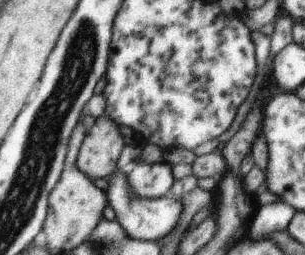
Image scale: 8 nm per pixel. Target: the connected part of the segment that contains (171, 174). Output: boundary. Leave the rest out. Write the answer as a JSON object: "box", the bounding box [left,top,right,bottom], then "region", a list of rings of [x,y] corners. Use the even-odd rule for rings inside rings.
{"box":[129,160,177,199],"region":[[[137,160],[130,169],[129,181],[135,193],[143,199],[159,199],[171,194],[171,187],[177,183],[174,165],[166,163],[145,163]]]}

